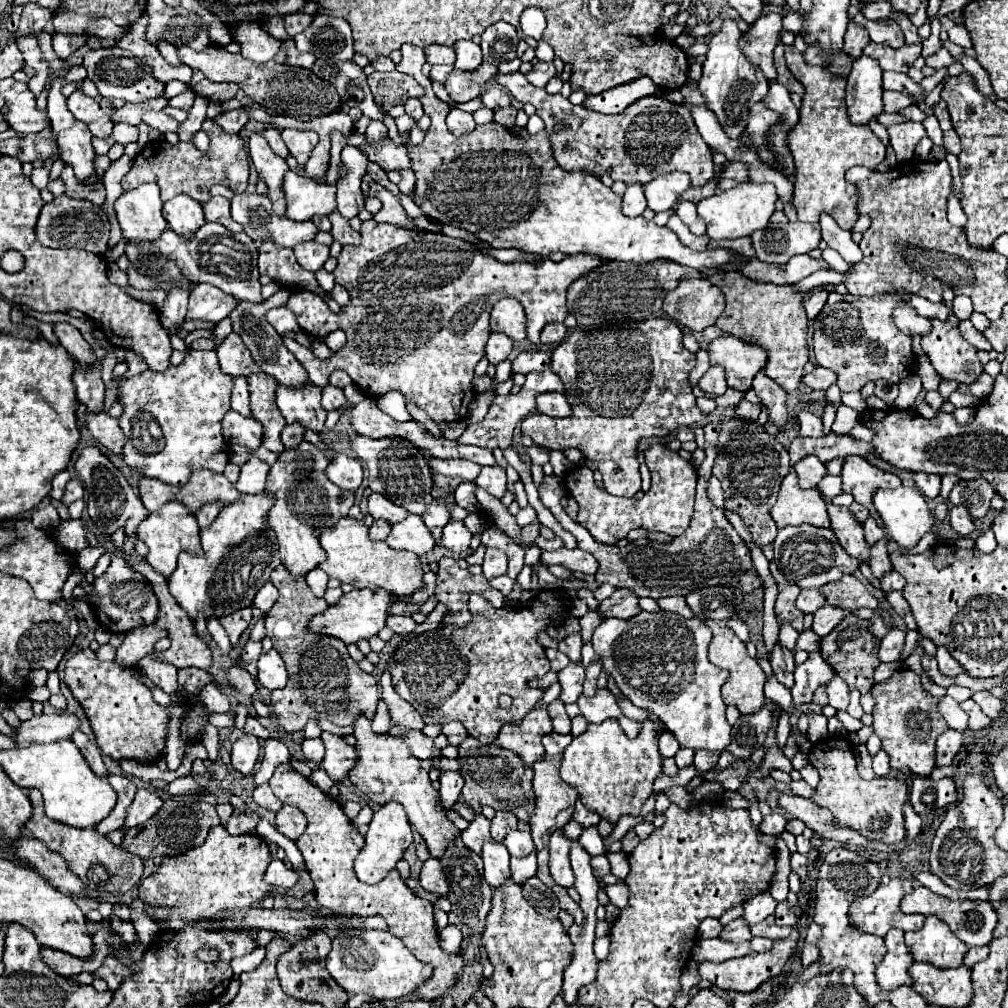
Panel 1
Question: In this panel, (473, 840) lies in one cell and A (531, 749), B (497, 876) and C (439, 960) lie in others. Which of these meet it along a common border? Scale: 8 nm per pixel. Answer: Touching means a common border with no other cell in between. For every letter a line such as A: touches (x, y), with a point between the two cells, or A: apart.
A: apart
B: touches (483, 845)
C: apart

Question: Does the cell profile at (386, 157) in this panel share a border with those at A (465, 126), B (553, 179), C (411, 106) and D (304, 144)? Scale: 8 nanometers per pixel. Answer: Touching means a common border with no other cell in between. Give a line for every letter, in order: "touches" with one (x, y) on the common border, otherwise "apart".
A: apart
B: touches (409, 157)
C: apart
D: apart

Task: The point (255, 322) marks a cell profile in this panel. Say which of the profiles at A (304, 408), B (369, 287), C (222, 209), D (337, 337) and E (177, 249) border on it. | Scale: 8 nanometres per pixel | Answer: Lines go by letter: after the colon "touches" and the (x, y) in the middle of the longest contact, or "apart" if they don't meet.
A: touches (293, 387)
B: touches (303, 366)
C: apart
D: apart
E: touches (252, 302)

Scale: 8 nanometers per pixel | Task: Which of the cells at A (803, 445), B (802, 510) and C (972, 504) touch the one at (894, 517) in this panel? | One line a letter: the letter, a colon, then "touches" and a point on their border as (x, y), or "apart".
A: apart
B: apart
C: apart

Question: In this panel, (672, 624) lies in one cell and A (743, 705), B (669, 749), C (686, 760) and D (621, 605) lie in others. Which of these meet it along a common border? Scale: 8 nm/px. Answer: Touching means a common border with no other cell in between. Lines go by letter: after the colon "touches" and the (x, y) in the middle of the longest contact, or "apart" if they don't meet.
A: touches (715, 664)
B: touches (674, 736)
C: touches (689, 748)
D: touches (622, 618)

